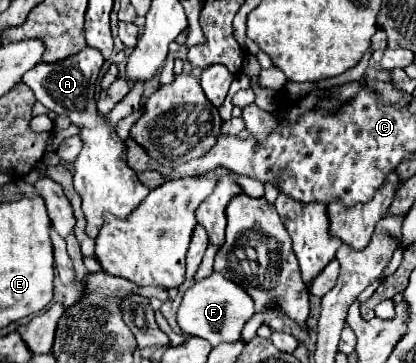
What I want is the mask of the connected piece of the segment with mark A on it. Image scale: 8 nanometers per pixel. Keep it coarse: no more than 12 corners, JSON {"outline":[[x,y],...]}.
{"outline":[[102,53],[38,63],[22,79],[82,127],[74,161],[86,233],[150,193],[96,111]]}

